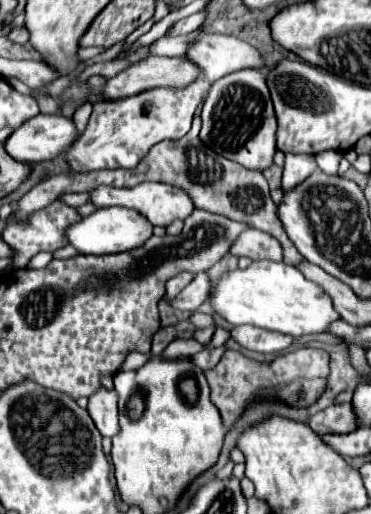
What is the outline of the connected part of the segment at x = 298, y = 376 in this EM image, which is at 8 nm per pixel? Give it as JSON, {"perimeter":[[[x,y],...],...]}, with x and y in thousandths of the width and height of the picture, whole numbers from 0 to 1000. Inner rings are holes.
{"perimeter":[[[803,677],[765,693],[749,693],[733,708],[695,708],[668,700],[658,689],[609,681],[582,716],[555,720],[555,735],[571,759],[571,782],[598,805],[609,825],[625,825],[652,794],[679,782],[690,770],[744,770],[749,778],[787,790],[841,786],[879,751],[884,732],[884,689],[852,677]]]}

